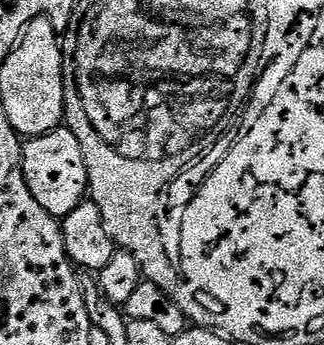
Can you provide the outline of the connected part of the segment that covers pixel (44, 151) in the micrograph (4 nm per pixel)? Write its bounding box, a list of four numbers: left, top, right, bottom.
[23,127,89,219]

